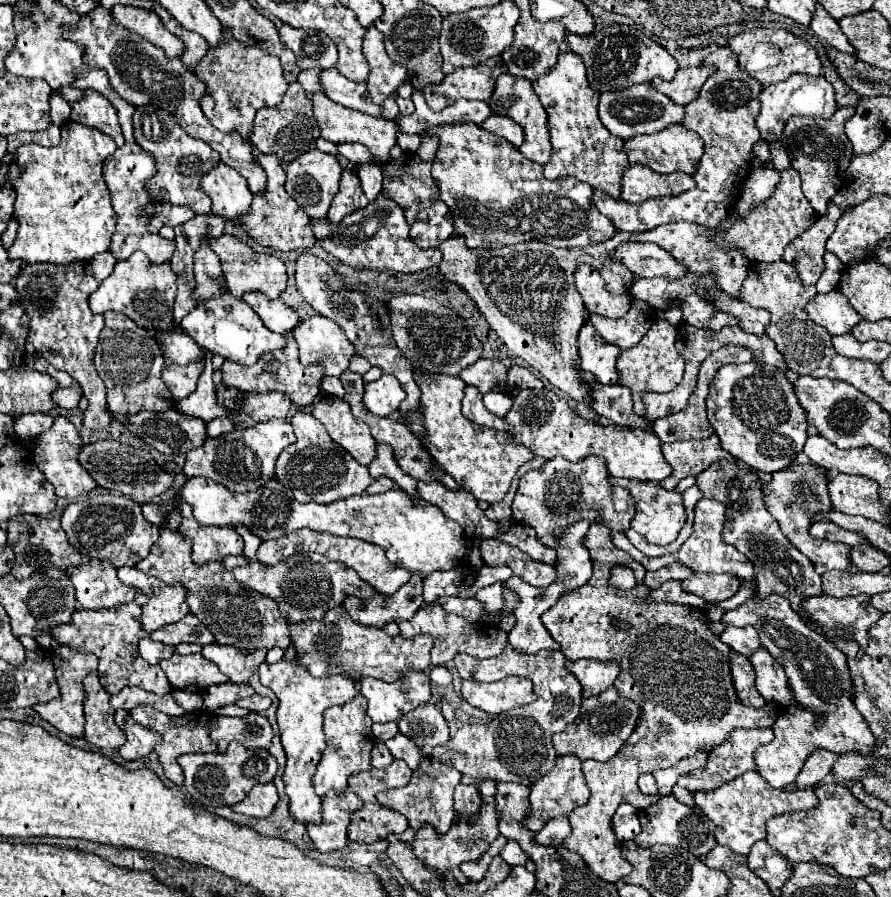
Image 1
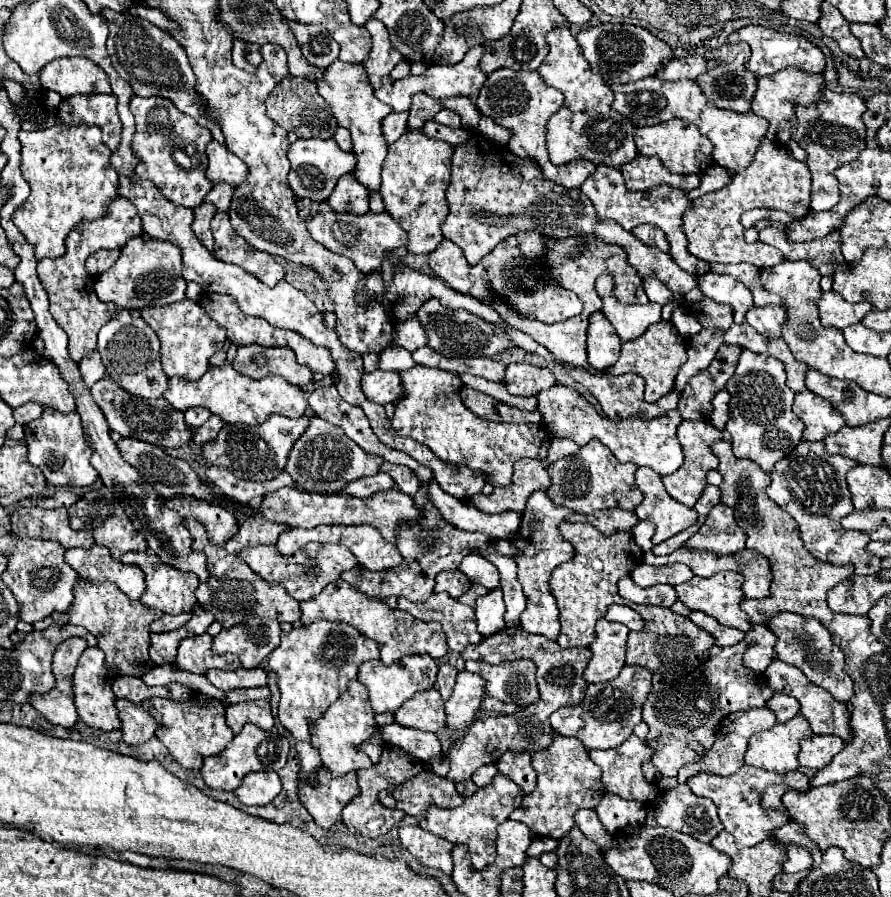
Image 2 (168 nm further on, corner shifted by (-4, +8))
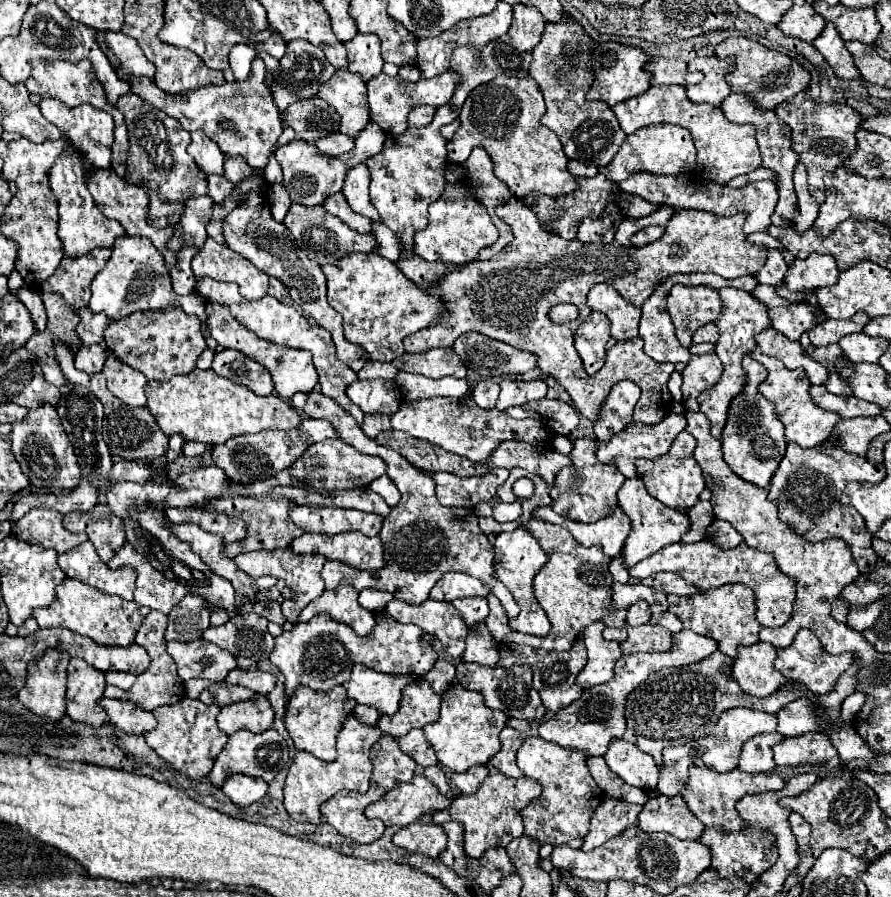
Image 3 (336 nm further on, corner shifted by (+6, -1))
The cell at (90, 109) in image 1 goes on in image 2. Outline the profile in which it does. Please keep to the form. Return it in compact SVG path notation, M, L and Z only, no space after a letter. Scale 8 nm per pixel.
M110 93L110 95L74 95L74 97L68 97L60 103L58 107L58 117L64 125L78 125L78 123L86 123L86 125L96 125L102 129L102 137L104 137L104 143L114 151L120 143L120 131L122 131L122 123L120 123L120 117L116 113L116 97Z

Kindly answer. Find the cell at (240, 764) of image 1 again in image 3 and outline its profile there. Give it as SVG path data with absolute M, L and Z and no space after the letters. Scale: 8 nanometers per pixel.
M268 728L262 734L254 734L248 730L238 730L232 736L228 736L226 748L220 752L212 772L208 774L210 782L214 786L222 786L226 776L230 774L246 774L246 776L254 776L254 778L262 778L264 782L272 782L274 776L278 774L278 770L282 770L288 762L288 746L284 742L284 738L274 730Z

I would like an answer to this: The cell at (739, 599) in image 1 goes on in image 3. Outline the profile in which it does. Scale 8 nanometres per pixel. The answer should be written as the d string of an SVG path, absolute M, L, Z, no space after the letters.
M702 540L698 544L678 542L678 544L670 544L662 550L658 550L656 554L644 558L634 568L630 568L630 576L636 576L636 578L648 578L656 572L674 572L674 574L682 576L686 582L690 582L702 590L710 590L710 588L718 588L718 586L726 586L726 584L734 584L734 582L746 584L756 594L758 622L768 628L778 628L778 626L786 624L792 614L794 578L790 578L778 570L774 556L770 552L758 552L754 548L748 548L744 542L740 542L736 548L730 548L730 550L722 550L718 544L714 544L710 540Z

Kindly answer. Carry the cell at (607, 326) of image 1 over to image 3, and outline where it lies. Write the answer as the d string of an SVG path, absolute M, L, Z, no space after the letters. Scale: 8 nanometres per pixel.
M596 284L588 294L588 306L608 316L612 338L618 342L638 336L638 322L642 314L640 308L620 298L612 286Z

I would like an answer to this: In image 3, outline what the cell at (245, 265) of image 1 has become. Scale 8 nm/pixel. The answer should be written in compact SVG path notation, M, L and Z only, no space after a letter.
M212 238L200 248L200 254L192 258L192 272L196 278L214 278L222 282L236 282L240 286L240 294L246 300L258 300L266 296L268 276L252 266L234 250L220 246Z

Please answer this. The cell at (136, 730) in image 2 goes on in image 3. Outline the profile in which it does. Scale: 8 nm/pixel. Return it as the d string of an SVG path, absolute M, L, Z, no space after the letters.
M100 698L100 706L106 710L108 720L128 734L144 734L154 730L154 714L142 710L142 706L138 706L136 702Z

